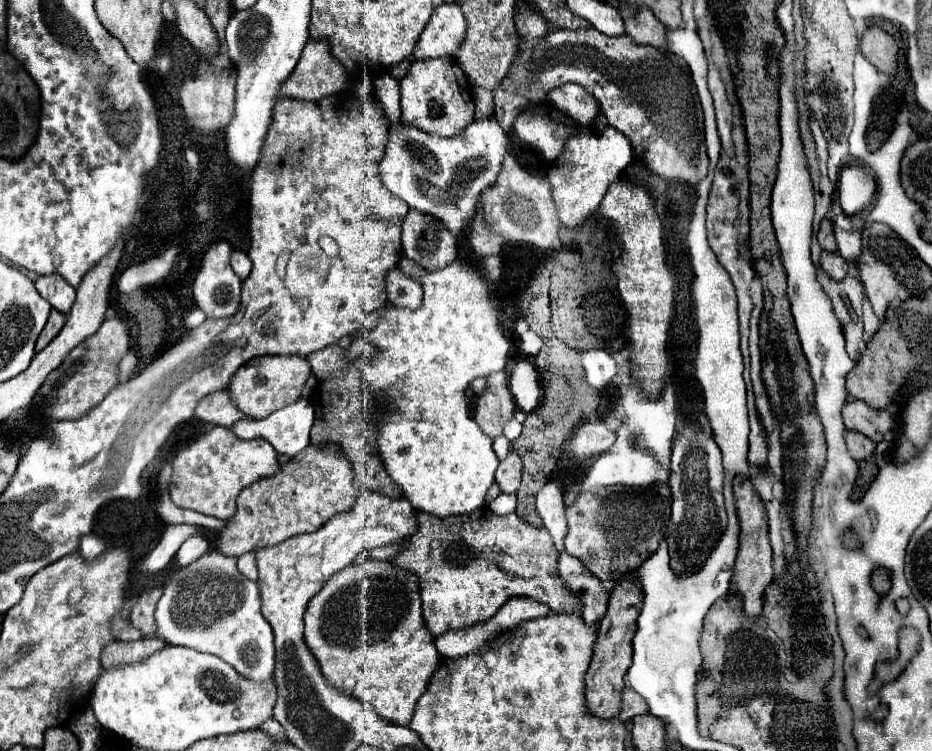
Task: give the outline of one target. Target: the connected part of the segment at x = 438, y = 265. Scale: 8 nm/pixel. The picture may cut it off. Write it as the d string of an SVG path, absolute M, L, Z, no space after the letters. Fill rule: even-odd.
M411 212L403 220L403 252L417 266L435 272L457 260L457 238L433 216Z

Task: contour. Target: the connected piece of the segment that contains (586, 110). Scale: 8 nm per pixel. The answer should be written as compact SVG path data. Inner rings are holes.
M563 84L549 92L547 96L557 110L579 122L581 126L591 126L599 114L599 102L593 94L577 84Z

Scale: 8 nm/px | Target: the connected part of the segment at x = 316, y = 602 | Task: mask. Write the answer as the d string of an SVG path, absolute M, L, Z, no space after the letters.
M371 560L351 564L321 588L305 610L305 642L317 658L321 672L345 694L351 694L371 706L381 718L407 726L413 718L417 700L439 668L439 652L435 640L425 626L421 610L419 578L405 568L395 568L389 560Z

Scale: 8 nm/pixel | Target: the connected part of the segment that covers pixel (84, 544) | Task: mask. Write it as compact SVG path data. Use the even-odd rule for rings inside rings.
M85 534L79 544L79 554L83 554L85 560L93 560L105 550L105 542L95 534Z

